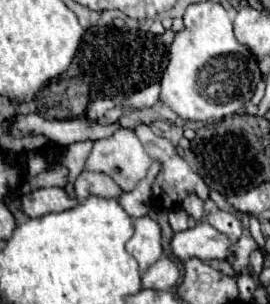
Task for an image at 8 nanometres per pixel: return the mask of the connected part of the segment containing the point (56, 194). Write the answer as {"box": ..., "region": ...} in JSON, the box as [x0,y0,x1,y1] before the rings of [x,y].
{"box":[22,187,76,217],"region":[[[62,187],[36,189],[22,197],[22,211],[28,217],[42,217],[46,213],[60,213],[76,205],[76,199],[70,199]]]}

